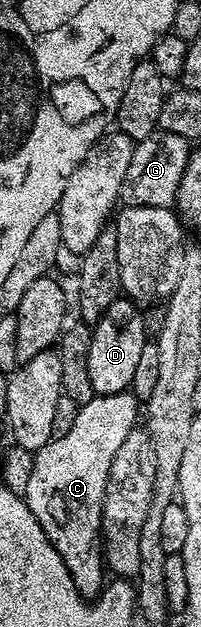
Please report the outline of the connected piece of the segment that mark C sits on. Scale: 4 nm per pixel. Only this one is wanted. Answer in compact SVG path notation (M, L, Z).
M126 390L110 396L94 395L91 402L80 405L75 426L63 438L51 439L33 453L31 479L28 480L27 490L23 493L25 501L31 514L35 514L43 534L47 534L51 546L59 550L59 558L63 558L63 566L67 566L77 587L77 593L86 598L100 596L107 583L101 537L101 511L107 490L107 476L111 470L111 462L115 462L119 446L123 446L127 434L138 420L139 401L132 391Z

